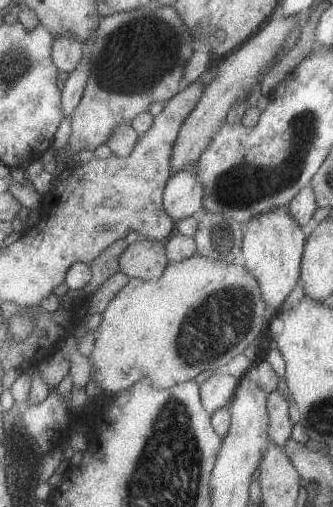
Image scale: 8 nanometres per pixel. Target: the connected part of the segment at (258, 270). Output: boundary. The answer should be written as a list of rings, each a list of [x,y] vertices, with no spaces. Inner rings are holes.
[[[288,206],[274,208],[270,212],[262,212],[245,225],[241,246],[243,263],[246,270],[258,280],[262,300],[266,302],[272,316],[279,313],[284,300],[298,284],[306,239],[302,226],[290,216]]]

